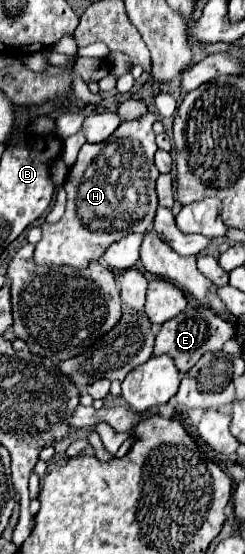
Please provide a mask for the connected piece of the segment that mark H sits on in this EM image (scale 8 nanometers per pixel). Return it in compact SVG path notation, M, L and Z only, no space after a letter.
M147 112L143 118L121 124L109 140L101 144L83 144L77 156L77 162L67 174L67 180L63 184L67 192L67 210L63 218L55 224L43 224L43 238L35 246L35 264L41 266L71 266L71 268L87 268L89 262L99 260L105 250L121 240L123 236L131 232L145 232L155 216L157 210L157 194L155 194L155 180L159 176L153 154L157 150L155 144L155 132L151 132L151 126L155 122L155 114Z

